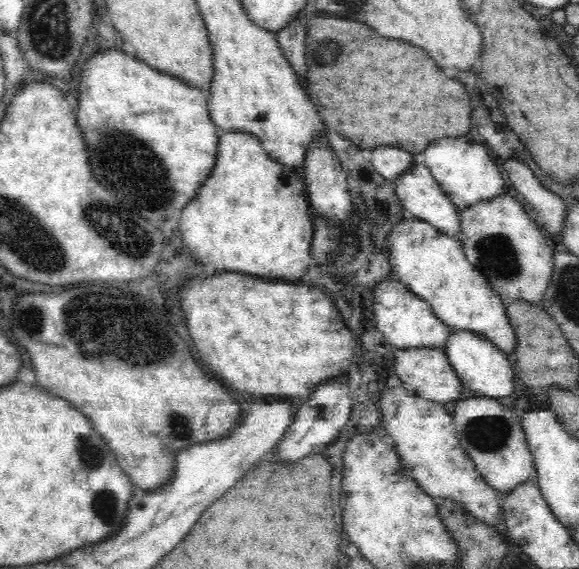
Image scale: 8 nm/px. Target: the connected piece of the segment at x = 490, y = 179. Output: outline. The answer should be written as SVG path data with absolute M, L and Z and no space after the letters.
M468 137L438 138L418 156L424 159L441 191L457 209L464 209L469 204L491 199L506 191L500 170L488 155L484 144L472 142Z

